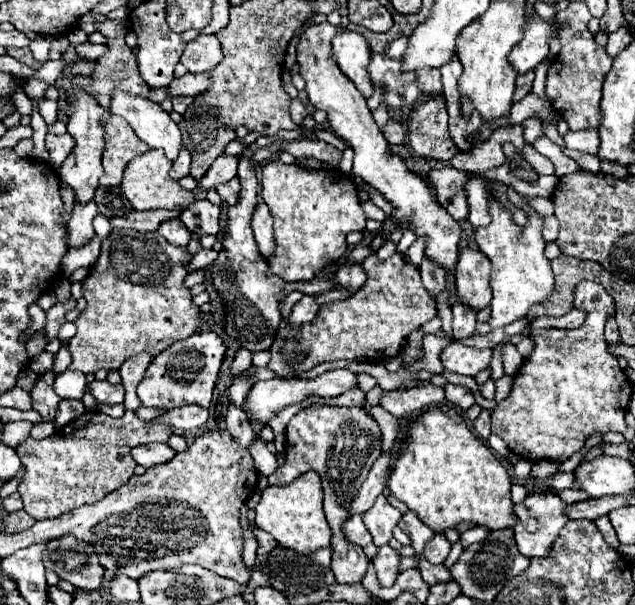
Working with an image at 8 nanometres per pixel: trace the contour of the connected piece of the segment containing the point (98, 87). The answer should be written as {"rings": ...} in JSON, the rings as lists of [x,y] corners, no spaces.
{"rings":[[[105,20],[105,22],[95,22],[95,28],[101,32],[103,36],[107,36],[107,46],[109,46],[109,52],[103,54],[99,60],[97,60],[97,66],[95,66],[95,72],[93,72],[93,78],[75,78],[75,84],[81,86],[83,90],[91,92],[97,102],[105,108],[109,108],[109,100],[111,100],[111,88],[125,88],[127,92],[131,94],[141,94],[141,96],[147,96],[149,94],[149,86],[143,82],[141,74],[139,74],[139,66],[135,62],[135,52],[125,44],[125,34],[129,30],[127,22],[125,20]]]}

